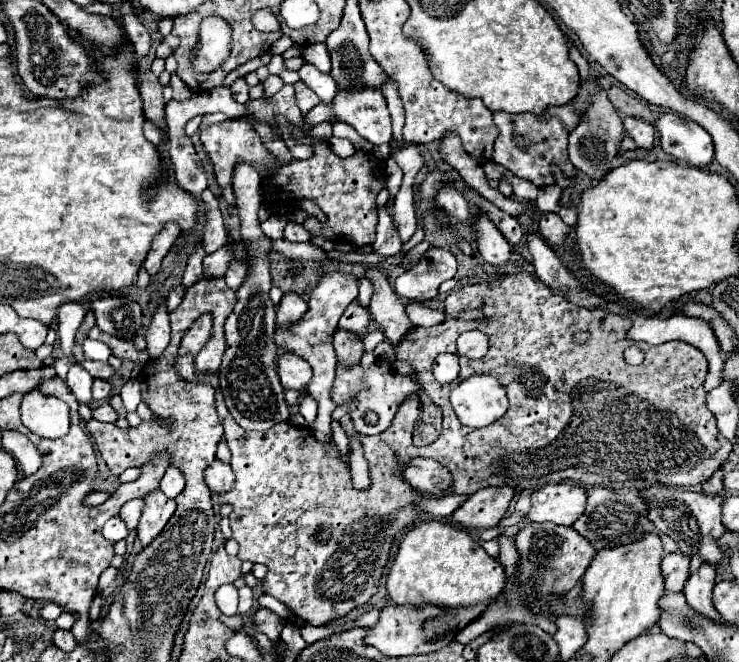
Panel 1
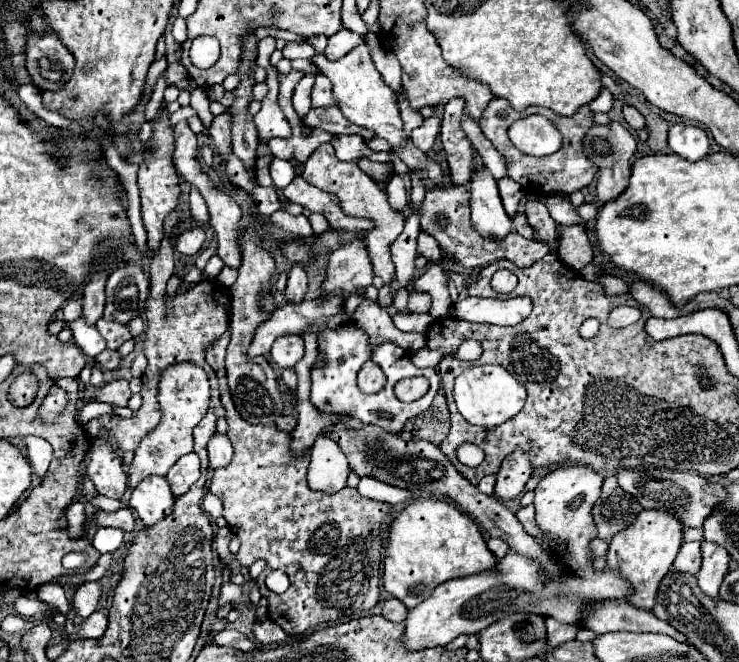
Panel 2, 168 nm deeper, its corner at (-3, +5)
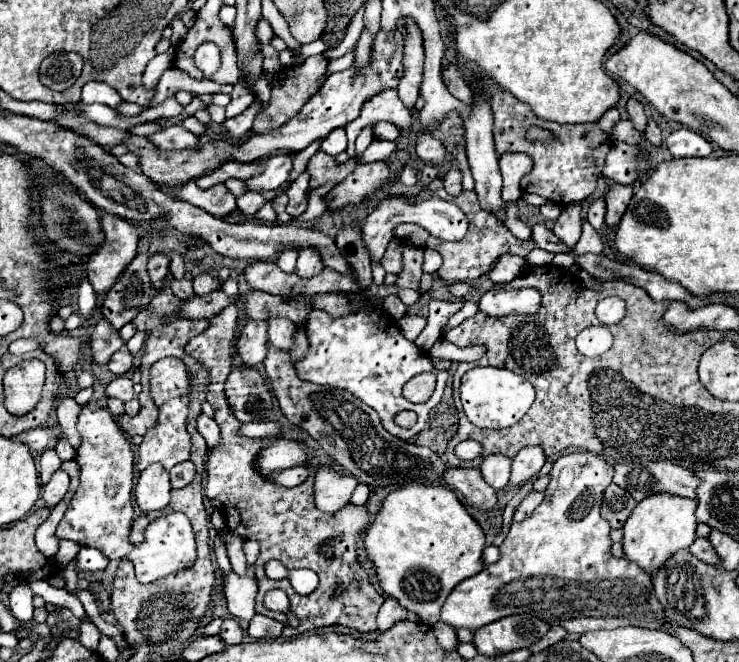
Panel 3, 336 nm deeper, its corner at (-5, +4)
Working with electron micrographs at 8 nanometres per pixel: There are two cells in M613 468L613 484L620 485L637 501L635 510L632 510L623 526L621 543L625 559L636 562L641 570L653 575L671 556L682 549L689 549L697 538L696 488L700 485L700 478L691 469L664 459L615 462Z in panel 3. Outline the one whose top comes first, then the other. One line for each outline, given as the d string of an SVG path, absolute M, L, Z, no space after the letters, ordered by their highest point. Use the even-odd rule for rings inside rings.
M643 459L630 463L615 462L613 468L613 484L620 485L621 488L627 490L636 501L661 493L696 499L696 488L700 485L700 478L696 477L691 469L683 468L664 459L661 461Z
M661 493L637 501L635 510L626 519L623 526L624 537L621 540L625 559L636 562L641 570L653 575L671 556L682 549L689 549L696 537L698 519L696 516L697 499Z

